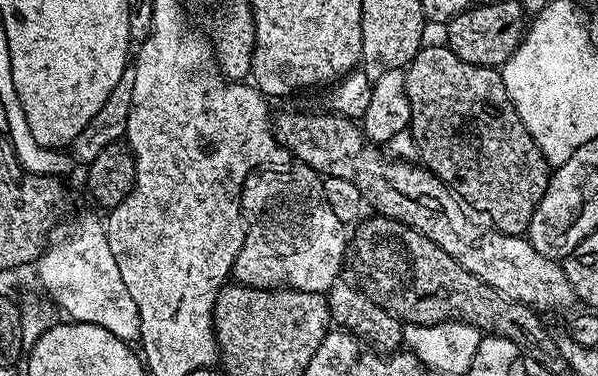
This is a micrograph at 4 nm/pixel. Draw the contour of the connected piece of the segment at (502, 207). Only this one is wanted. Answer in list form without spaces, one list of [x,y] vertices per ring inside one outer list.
[[[430,44],[423,45],[422,49],[418,51],[418,55],[410,62],[409,66],[405,67],[405,71],[406,95],[410,101],[410,125],[408,127],[408,134],[409,137],[414,137],[414,142],[418,145],[418,154],[422,157],[419,158],[421,165],[431,170],[442,182],[447,183],[450,189],[462,199],[463,203],[469,204],[475,211],[483,210],[483,212],[487,214],[485,217],[489,219],[495,230],[499,230],[505,234],[525,235],[530,229],[532,216],[536,212],[536,208],[540,204],[540,200],[544,196],[544,192],[550,183],[552,167],[540,152],[536,140],[532,140],[528,128],[524,128],[524,124],[520,120],[520,116],[514,107],[514,101],[510,98],[510,91],[507,83],[504,81],[503,75],[499,73],[495,67],[468,64],[468,60],[460,60],[460,56],[456,56],[456,52],[452,52],[449,46],[445,44],[439,44],[439,46],[430,46]]]

